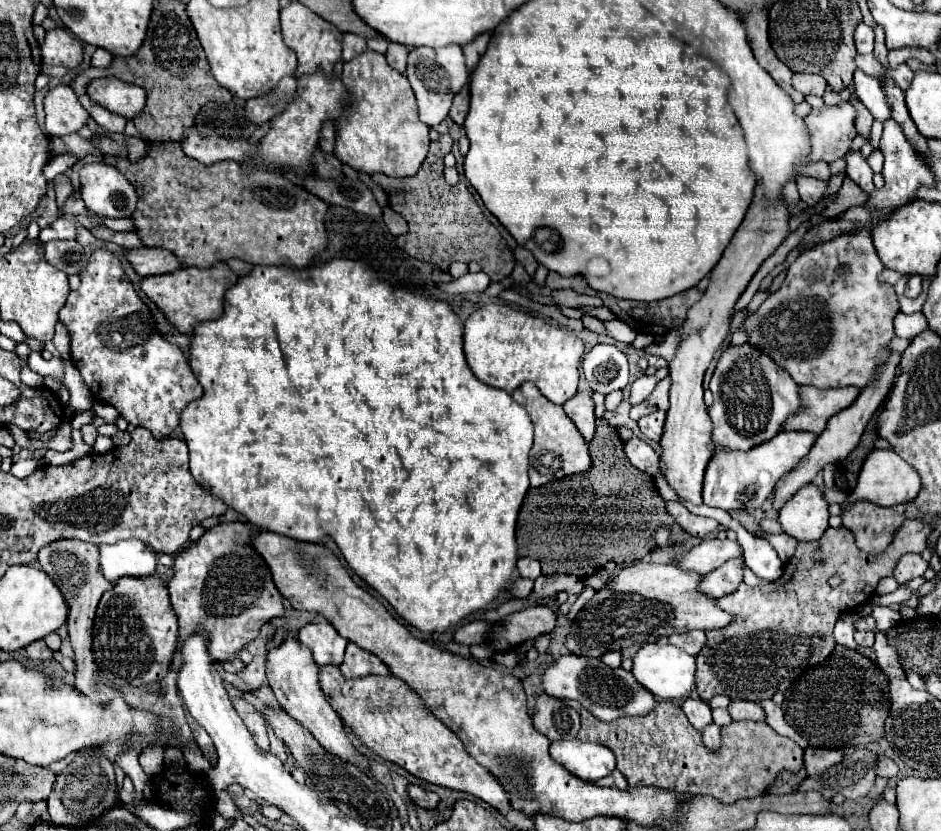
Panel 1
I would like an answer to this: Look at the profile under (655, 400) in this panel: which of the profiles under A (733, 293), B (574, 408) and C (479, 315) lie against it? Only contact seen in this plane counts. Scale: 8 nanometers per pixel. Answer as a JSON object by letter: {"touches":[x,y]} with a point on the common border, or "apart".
{"A":{"touches":[668,392]},"B":"apart","C":"apart"}

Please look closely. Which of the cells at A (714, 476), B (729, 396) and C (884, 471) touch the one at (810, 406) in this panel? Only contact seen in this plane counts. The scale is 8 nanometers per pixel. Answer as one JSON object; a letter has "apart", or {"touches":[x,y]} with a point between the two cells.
{"A":{"touches":[800,431]},"B":{"touches":[798,412]},"C":"apart"}

